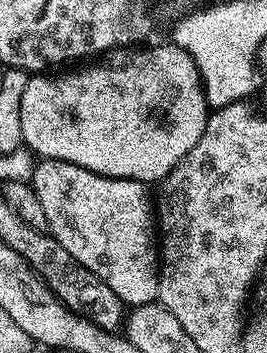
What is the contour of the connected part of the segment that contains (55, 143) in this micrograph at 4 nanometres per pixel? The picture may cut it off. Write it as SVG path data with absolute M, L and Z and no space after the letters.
M173 42L146 47L119 51L115 64L98 64L67 76L31 75L24 86L24 98L20 98L23 145L35 157L72 162L101 176L138 180L147 186L161 182L186 157L188 150L200 142L208 105L196 64L184 49Z

